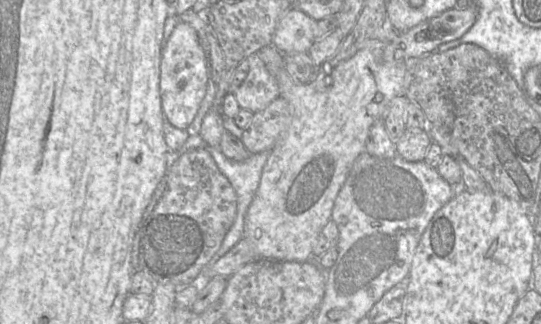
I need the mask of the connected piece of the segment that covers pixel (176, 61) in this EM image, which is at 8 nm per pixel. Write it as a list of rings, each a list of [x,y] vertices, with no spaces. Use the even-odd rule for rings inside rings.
[[[179,23],[162,49],[160,97],[164,118],[173,127],[186,130],[192,123],[206,94],[209,79],[208,59],[196,30]]]

